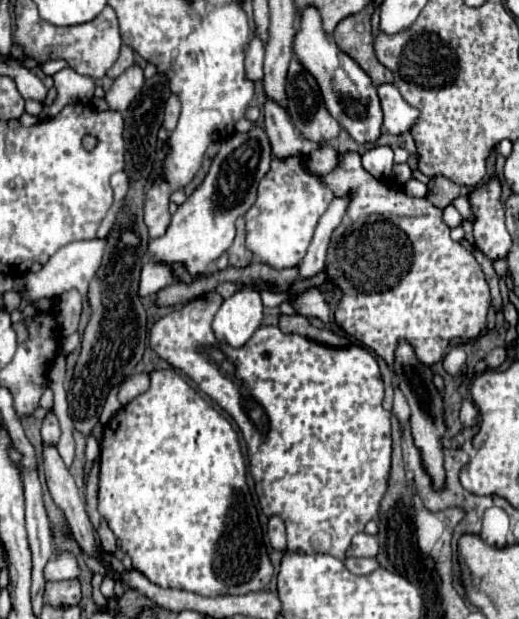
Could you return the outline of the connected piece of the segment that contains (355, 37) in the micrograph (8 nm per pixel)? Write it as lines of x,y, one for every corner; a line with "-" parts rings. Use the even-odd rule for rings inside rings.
348,16
336,26
336,30
332,34
336,44
348,56
352,56
358,62
358,66
362,66
362,70
366,70
366,74
372,78
374,86
380,86
384,82
392,82
392,72
386,66
382,66
378,62
378,58
376,58
374,38
372,38
372,34
368,30
370,20
368,18
364,20
364,26
366,26
364,32
356,30
358,20
360,20
360,16

